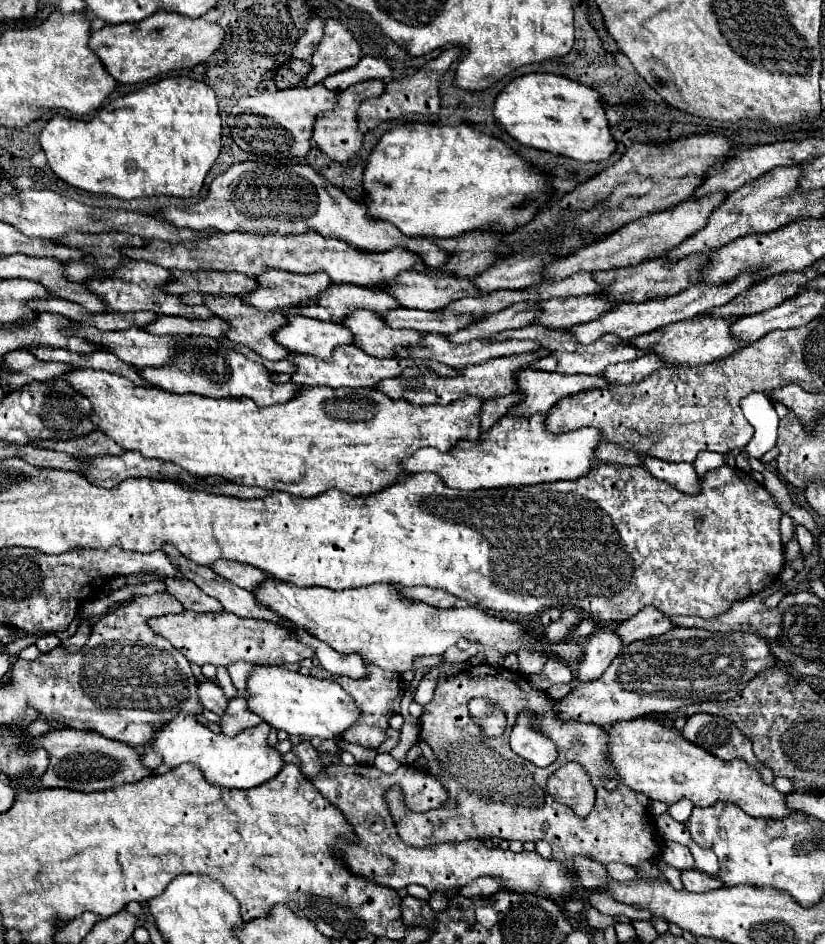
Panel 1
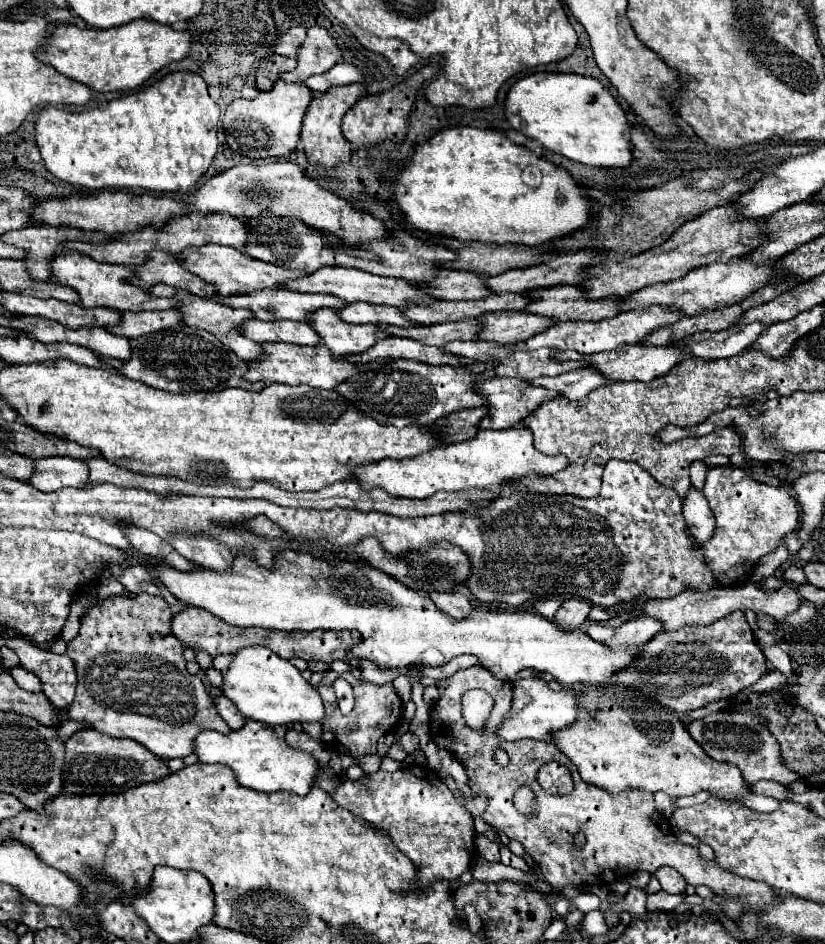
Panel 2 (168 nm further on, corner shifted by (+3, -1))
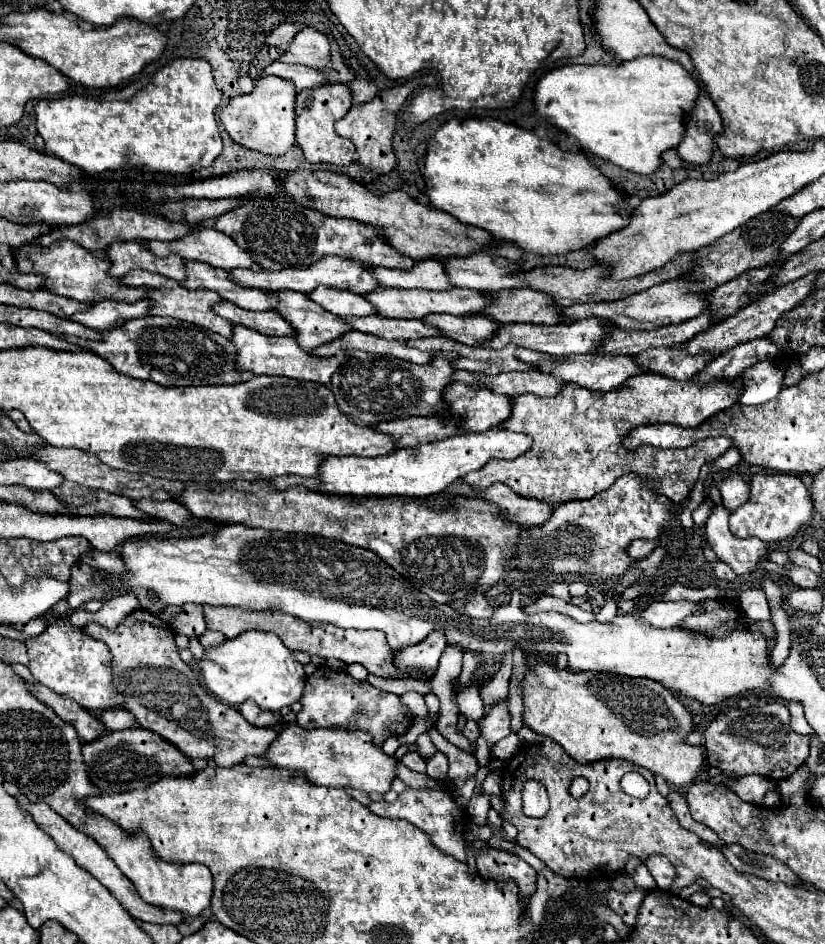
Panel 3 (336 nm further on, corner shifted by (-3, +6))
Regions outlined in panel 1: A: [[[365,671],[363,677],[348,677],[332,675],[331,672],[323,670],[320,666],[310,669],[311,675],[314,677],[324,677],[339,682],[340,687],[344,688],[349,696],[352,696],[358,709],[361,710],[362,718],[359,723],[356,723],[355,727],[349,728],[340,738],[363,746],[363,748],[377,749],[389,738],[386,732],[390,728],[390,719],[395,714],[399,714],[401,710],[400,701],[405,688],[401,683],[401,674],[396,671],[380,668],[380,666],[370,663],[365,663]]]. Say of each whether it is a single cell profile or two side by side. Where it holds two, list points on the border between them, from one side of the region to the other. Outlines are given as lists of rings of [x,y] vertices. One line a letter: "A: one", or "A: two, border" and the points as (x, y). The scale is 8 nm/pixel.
A: one

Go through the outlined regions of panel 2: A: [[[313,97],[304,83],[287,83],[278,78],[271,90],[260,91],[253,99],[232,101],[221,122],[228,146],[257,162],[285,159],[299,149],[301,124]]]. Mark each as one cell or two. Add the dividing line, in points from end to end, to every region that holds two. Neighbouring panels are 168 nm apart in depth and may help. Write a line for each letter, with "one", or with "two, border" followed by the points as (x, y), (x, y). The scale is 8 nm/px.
A: one

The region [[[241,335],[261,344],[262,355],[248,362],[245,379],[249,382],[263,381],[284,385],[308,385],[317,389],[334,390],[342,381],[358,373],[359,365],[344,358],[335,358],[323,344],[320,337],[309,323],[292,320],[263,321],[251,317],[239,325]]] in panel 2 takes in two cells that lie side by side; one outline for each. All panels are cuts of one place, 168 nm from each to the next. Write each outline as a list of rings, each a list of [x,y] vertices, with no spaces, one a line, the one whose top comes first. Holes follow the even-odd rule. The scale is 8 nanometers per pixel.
[[[251,317],[239,325],[241,335],[256,343],[278,342],[315,346],[322,343],[309,323],[292,320],[263,321]]]
[[[266,342],[261,343],[262,355],[248,362],[245,379],[249,382],[263,381],[265,386],[270,383],[284,385],[308,385],[317,389],[334,390],[342,381],[346,381],[358,373],[359,365],[344,358],[335,358],[322,343],[315,346],[293,345],[292,343]]]

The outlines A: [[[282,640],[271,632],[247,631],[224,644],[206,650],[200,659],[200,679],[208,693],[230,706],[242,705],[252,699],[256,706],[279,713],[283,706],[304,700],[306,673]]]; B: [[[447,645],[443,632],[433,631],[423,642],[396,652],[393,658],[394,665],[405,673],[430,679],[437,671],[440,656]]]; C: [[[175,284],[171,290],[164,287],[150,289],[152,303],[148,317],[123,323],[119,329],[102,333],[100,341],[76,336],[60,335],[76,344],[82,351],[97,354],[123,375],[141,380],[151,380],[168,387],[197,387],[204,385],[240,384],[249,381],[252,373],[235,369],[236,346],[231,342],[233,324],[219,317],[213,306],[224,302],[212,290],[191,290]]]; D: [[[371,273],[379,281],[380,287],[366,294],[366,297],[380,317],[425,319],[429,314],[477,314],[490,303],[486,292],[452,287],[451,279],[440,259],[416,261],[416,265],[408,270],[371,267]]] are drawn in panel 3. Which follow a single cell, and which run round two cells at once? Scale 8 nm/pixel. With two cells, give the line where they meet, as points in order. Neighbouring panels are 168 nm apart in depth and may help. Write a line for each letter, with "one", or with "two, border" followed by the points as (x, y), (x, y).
A: one
B: one
C: two, border (149, 315), (175, 317), (220, 333), (229, 339)
D: two, border (380, 287), (426, 290), (442, 290), (451, 287)

